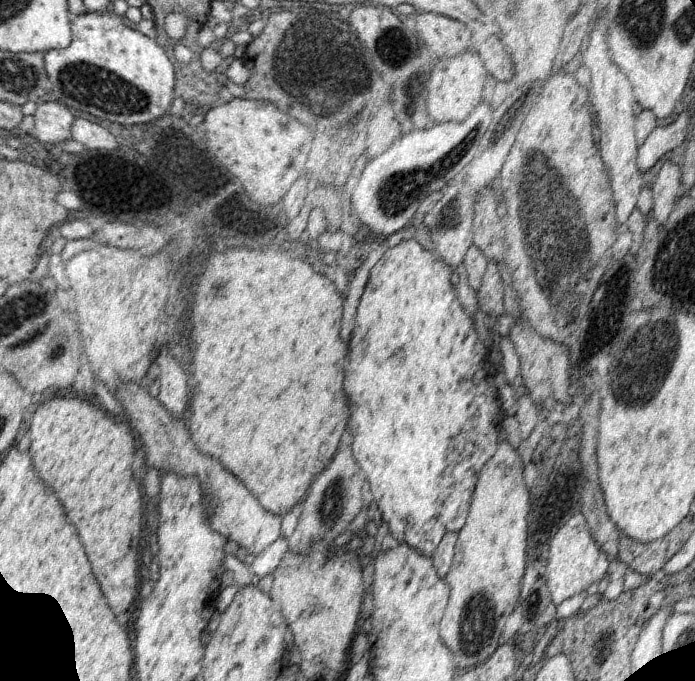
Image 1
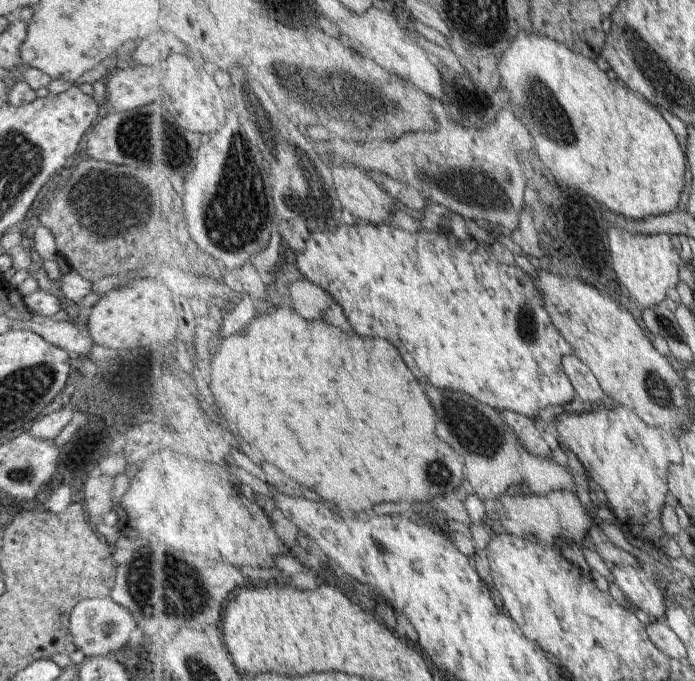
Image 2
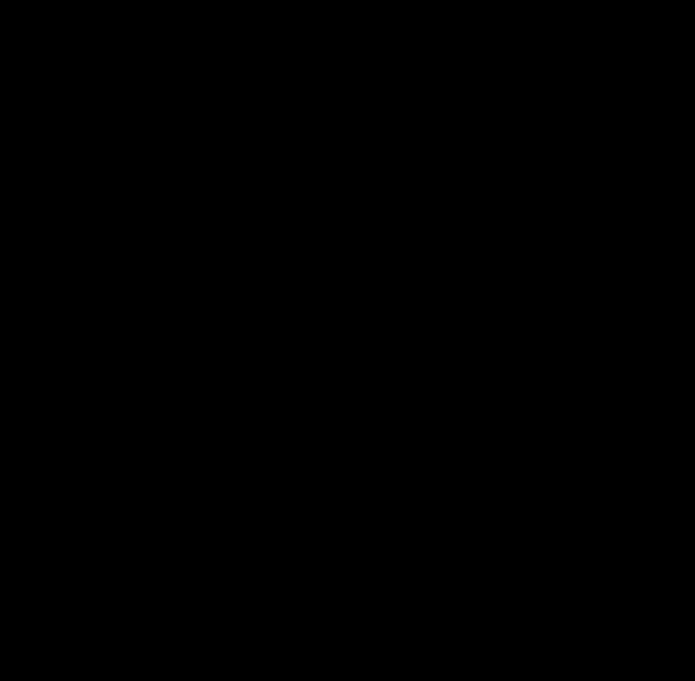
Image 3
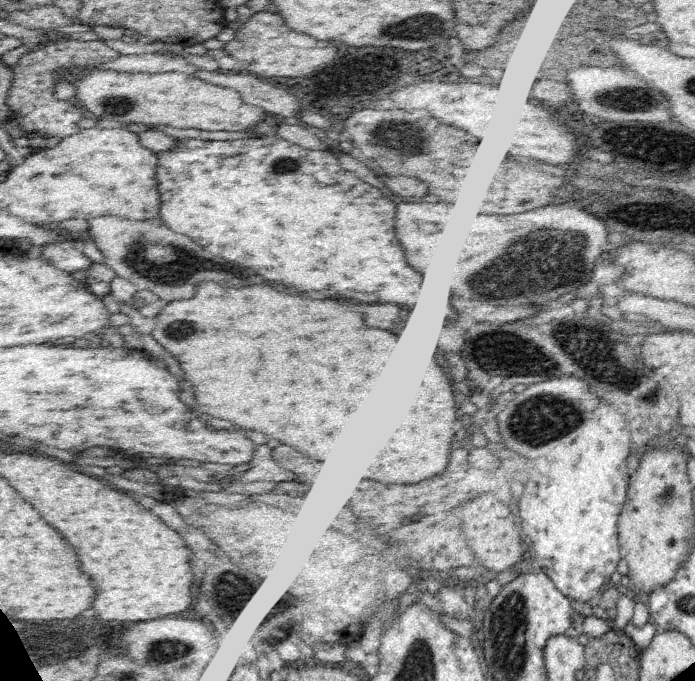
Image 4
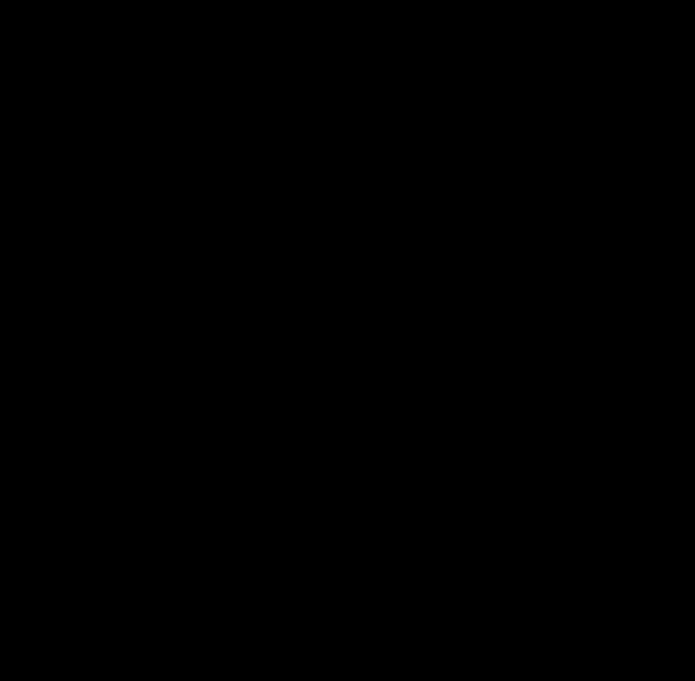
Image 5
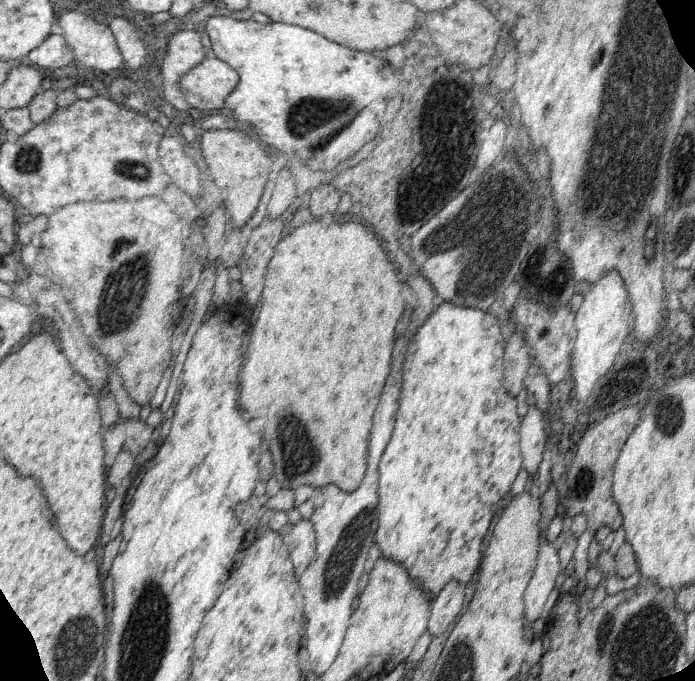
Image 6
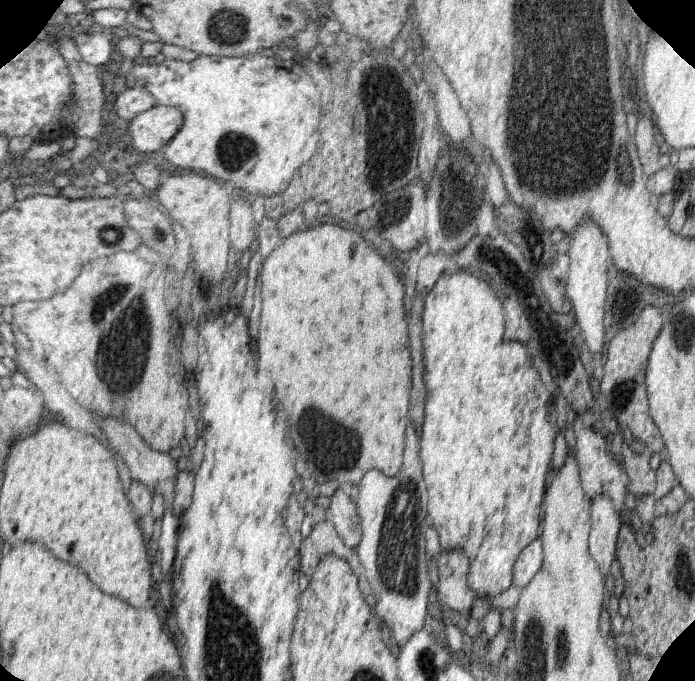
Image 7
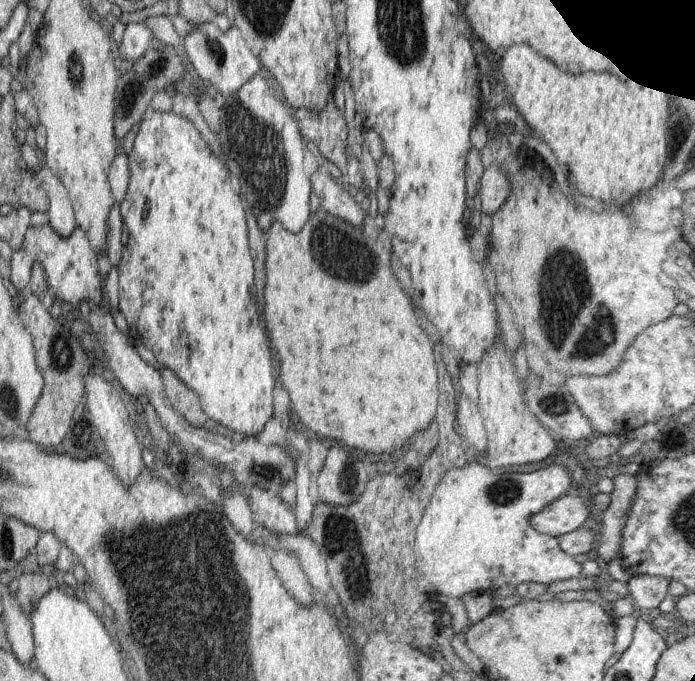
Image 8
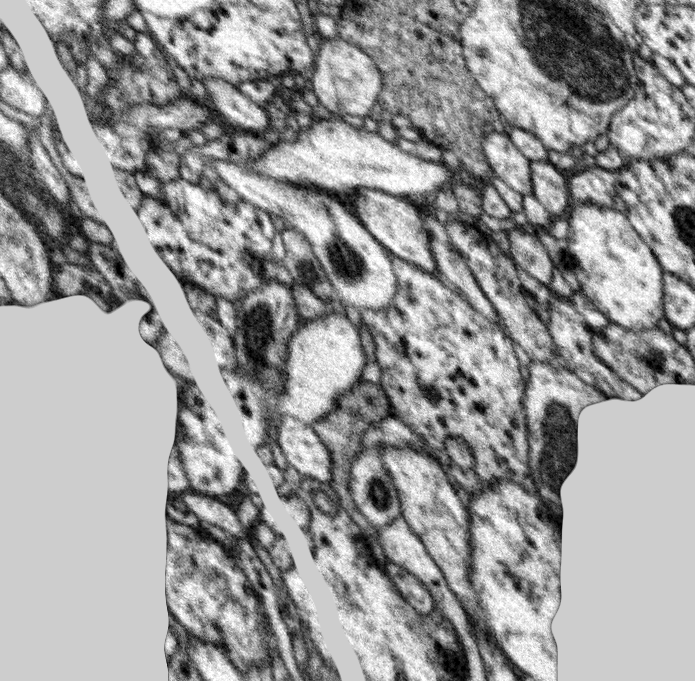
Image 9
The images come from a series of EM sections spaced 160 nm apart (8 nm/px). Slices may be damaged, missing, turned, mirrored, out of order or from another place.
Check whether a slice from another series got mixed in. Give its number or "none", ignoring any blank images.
9

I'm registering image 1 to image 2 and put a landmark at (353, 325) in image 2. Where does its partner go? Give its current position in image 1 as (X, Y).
(363, 336)

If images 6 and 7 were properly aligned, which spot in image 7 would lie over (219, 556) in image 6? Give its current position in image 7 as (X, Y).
(281, 583)

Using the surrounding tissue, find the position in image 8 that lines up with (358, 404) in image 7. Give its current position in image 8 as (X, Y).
(325, 280)

